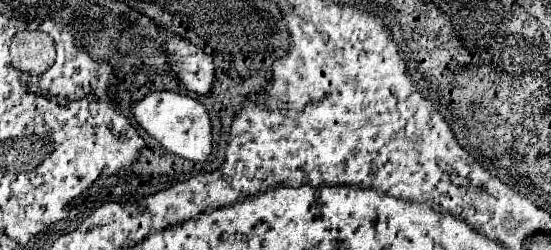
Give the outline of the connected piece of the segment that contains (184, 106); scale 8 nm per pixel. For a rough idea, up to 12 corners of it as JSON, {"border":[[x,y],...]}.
{"border":[[148,93],[136,121],[174,155],[206,161],[212,121],[182,93]]}

